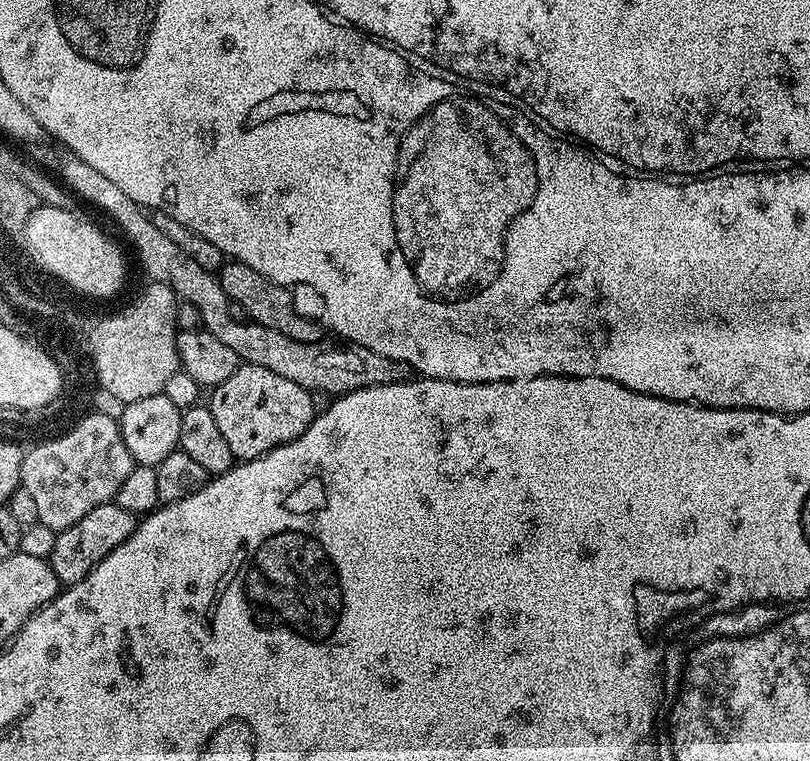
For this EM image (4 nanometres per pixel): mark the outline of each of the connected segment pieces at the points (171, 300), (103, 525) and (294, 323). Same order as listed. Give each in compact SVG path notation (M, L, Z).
M154 283L151 291L143 296L124 317L108 320L107 324L100 324L91 336L91 345L94 348L96 363L100 365L100 375L104 383L100 386L106 388L123 402L124 405L130 402L138 402L138 398L150 398L159 396L164 391L166 382L180 368L180 355L176 338L178 329L176 326L176 310L178 307L178 297L175 292L170 291L165 284Z
M113 502L94 506L94 510L90 510L90 514L82 518L82 522L56 533L50 563L61 585L71 586L82 582L82 578L86 578L86 574L90 574L90 570L94 570L94 566L102 562L102 558L106 558L106 554L110 554L117 546L130 538L137 523L137 517L131 512L122 510L122 506Z
M235 262L221 264L218 279L228 301L238 302L246 310L251 323L261 324L270 330L278 330L278 334L286 334L286 338L294 338L294 342L319 344L325 339L325 325L303 316L296 309L296 300L288 293L291 291L285 285L270 282L270 278L258 274L258 270L250 270L250 266Z

